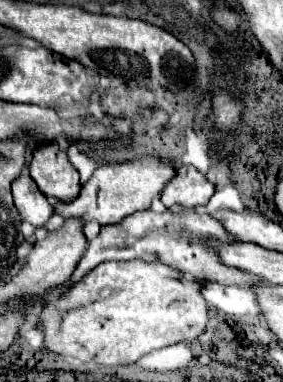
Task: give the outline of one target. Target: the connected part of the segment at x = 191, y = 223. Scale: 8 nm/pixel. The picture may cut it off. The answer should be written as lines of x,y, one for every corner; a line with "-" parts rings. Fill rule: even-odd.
137,211
129,217
125,217
125,221
121,221
119,225
109,225
103,227
99,231
99,235
95,239
89,241
89,247
85,251
85,255
81,257
71,281
79,281
85,273
89,273
95,265
103,263
103,261
133,261
133,259
143,259
143,261
151,261
155,257
159,257
163,263
191,275
197,279
213,279
219,281
223,285
237,285
237,287
245,287
249,289
249,285
253,281
257,281
259,277
249,275
249,273
241,273
235,267
227,267
219,261
217,253
213,247
207,247
203,243
203,239
219,239
219,241
235,241
219,221
215,221
213,217
199,213
199,211
191,211
189,215
181,215
181,213
173,213
173,211
163,211
163,213
153,213
153,211

